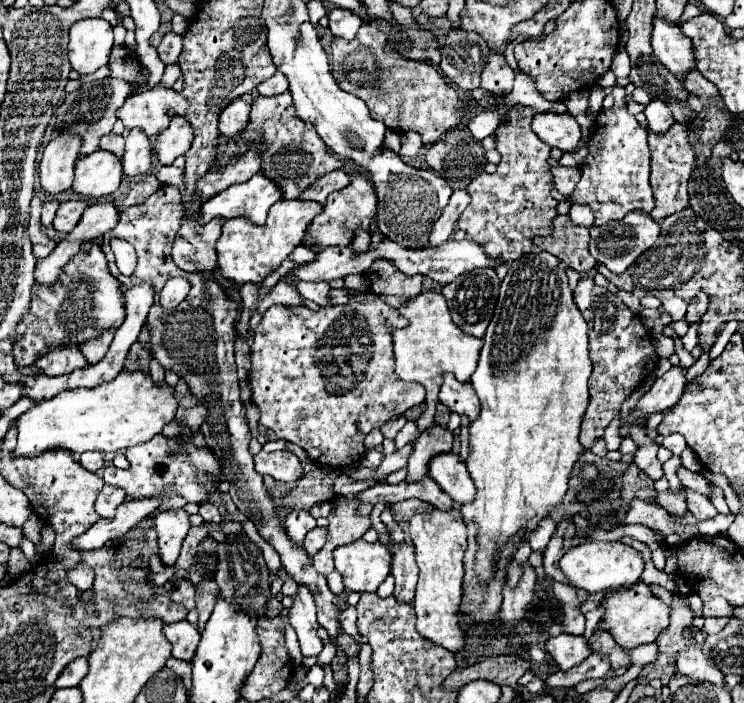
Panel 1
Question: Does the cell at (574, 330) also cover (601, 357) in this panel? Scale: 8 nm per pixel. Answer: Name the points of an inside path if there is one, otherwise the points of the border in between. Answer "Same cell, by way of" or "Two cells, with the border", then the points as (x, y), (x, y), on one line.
Two cells, with the border (573, 290), (574, 301), (582, 312), (588, 326), (590, 359), (593, 363), (593, 369), (588, 381), (589, 403), (579, 434)

